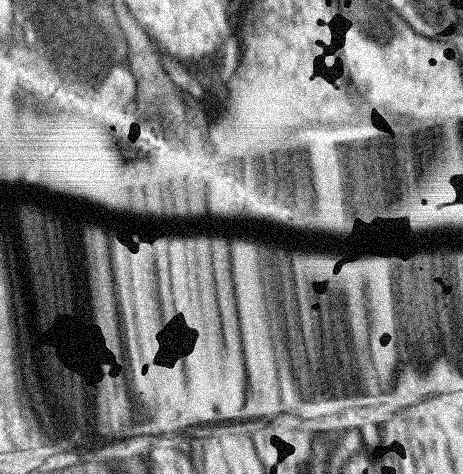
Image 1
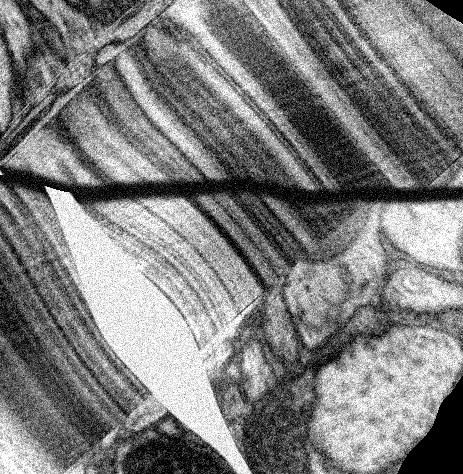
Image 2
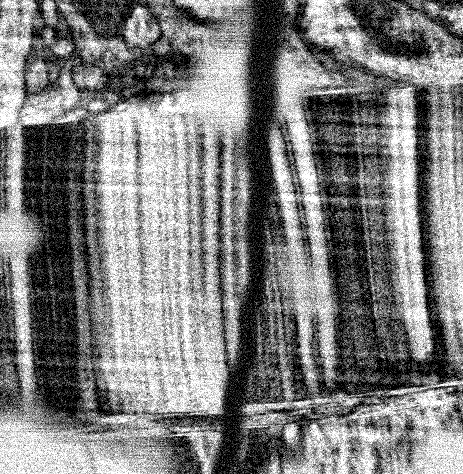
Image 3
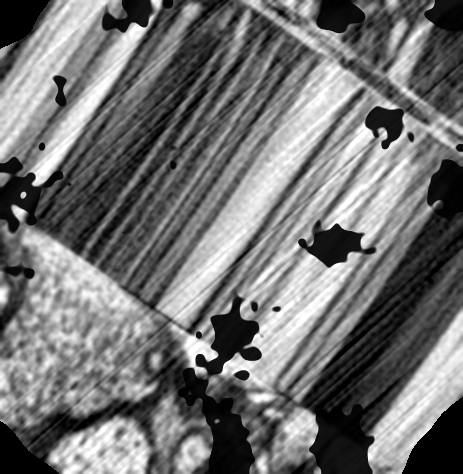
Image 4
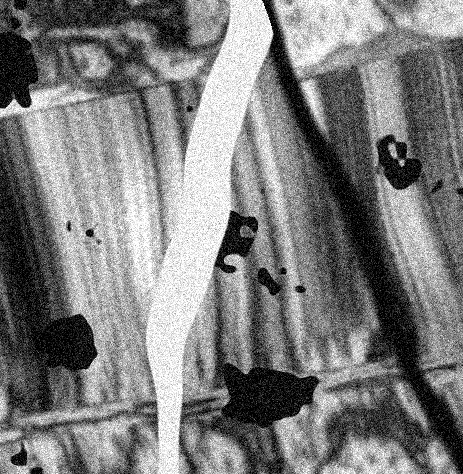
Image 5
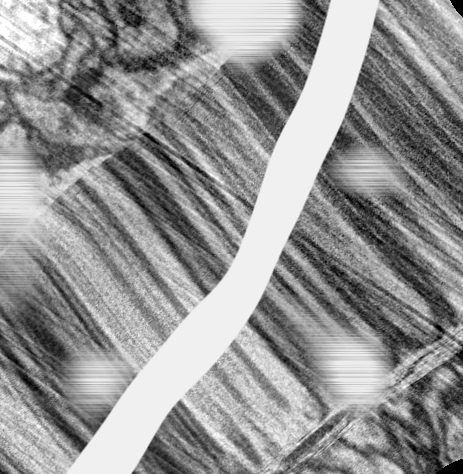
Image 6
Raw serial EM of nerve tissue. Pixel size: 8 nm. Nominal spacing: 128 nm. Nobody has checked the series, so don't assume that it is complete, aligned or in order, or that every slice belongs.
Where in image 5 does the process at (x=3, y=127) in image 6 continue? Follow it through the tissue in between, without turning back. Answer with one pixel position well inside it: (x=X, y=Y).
(x=93, y=61)

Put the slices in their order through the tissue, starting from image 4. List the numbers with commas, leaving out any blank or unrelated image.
4, 3, 1, 6, 2, 5

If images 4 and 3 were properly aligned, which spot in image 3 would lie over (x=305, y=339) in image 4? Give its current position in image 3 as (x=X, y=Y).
(x=113, y=175)

